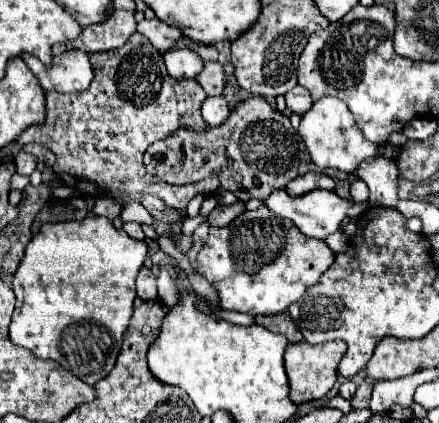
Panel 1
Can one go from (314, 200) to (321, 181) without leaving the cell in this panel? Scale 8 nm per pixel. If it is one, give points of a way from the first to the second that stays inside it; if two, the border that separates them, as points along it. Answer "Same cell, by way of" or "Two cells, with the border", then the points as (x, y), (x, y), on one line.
Two cells, with the border (285, 189), (291, 195), (294, 196), (304, 195), (305, 193), (309, 193), (309, 191), (314, 191), (315, 189), (326, 189), (334, 191)

